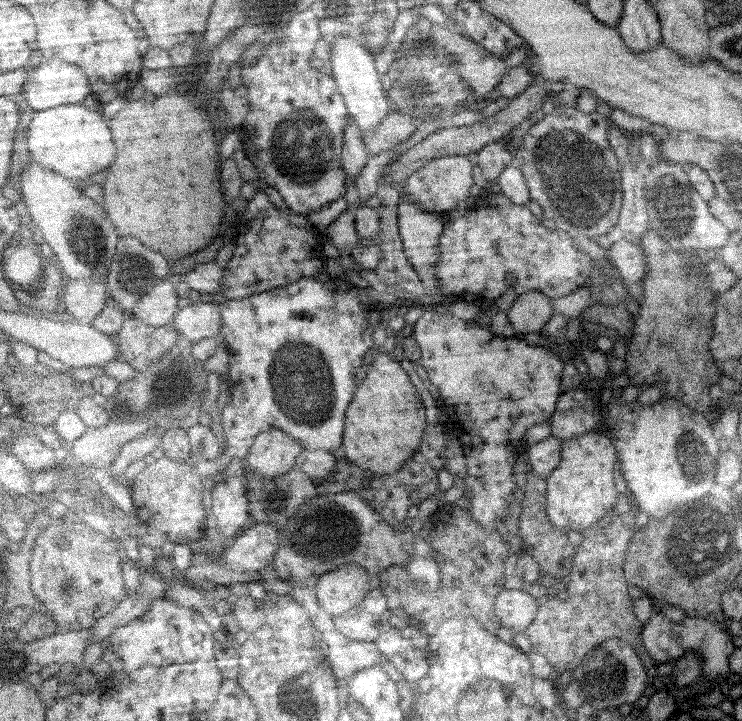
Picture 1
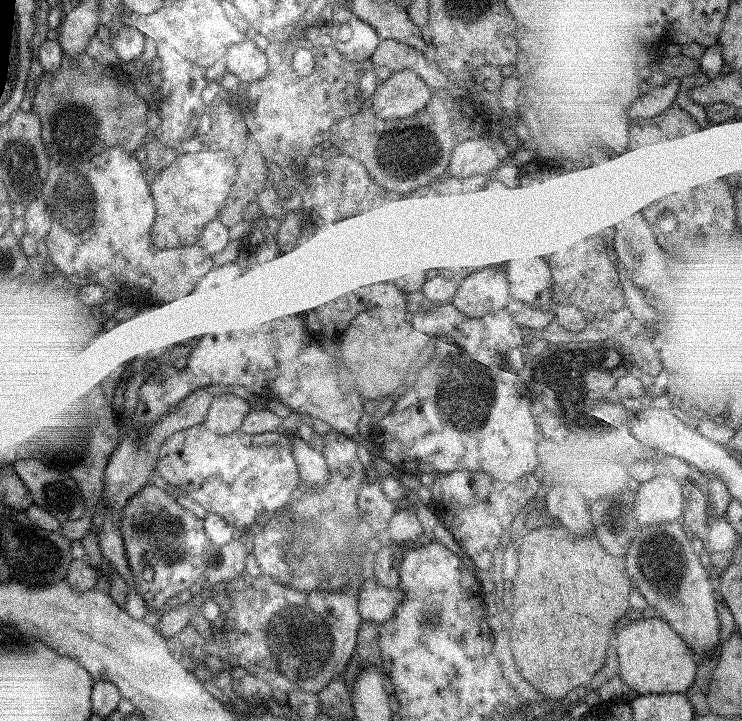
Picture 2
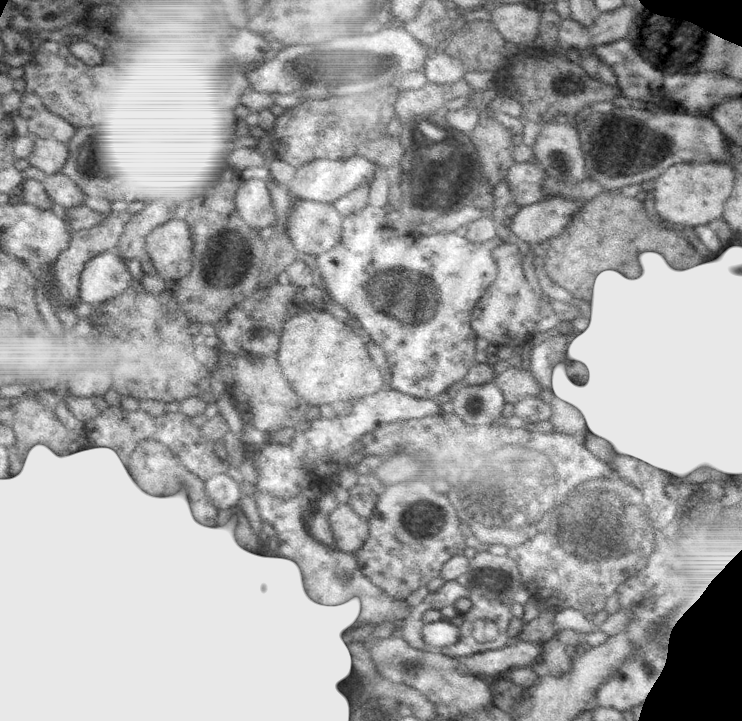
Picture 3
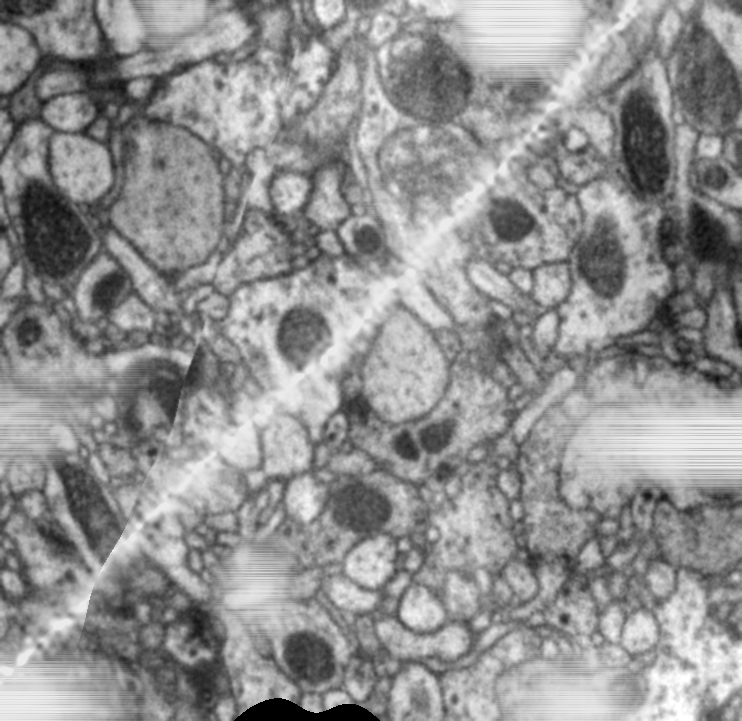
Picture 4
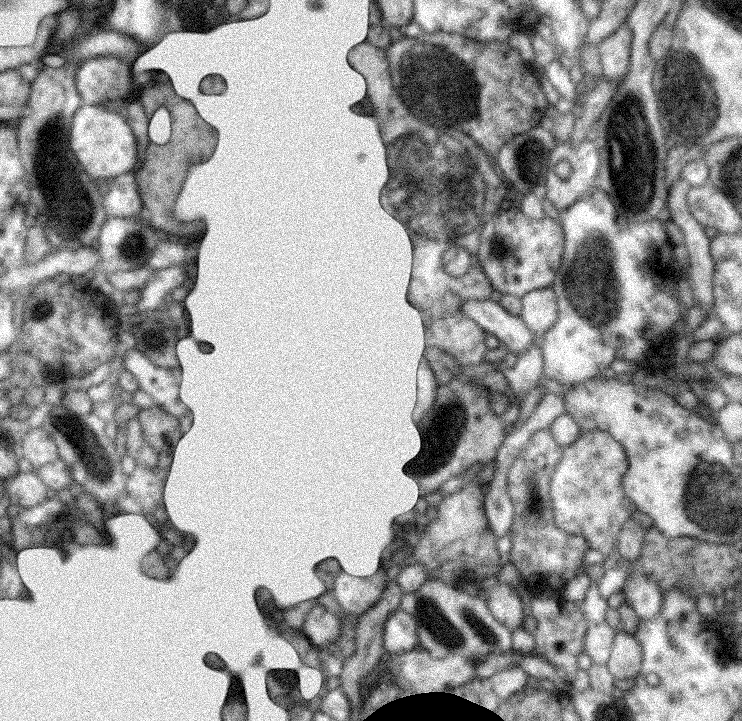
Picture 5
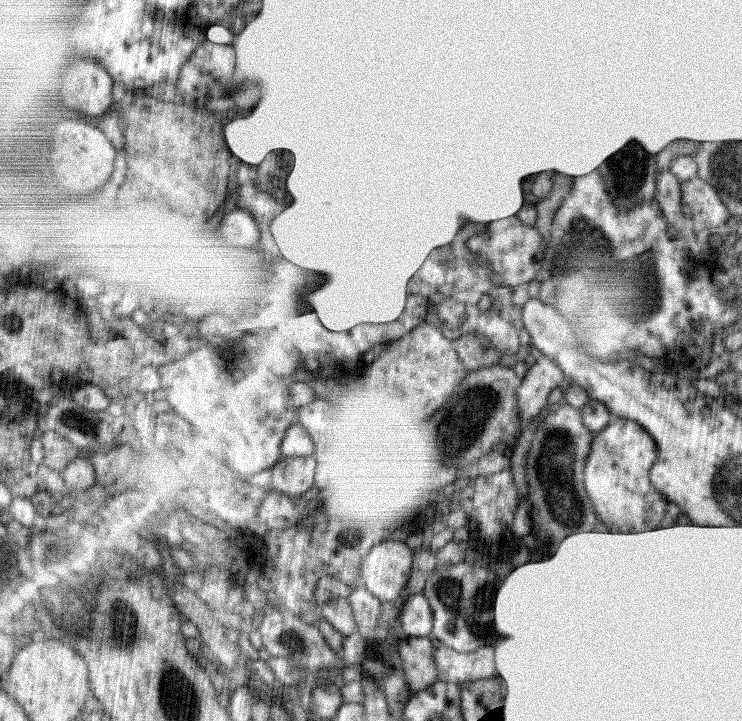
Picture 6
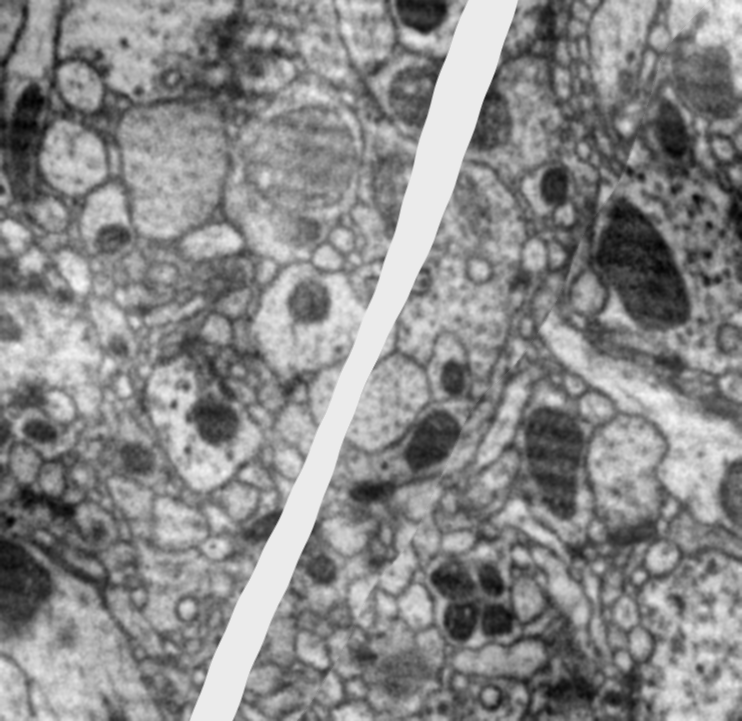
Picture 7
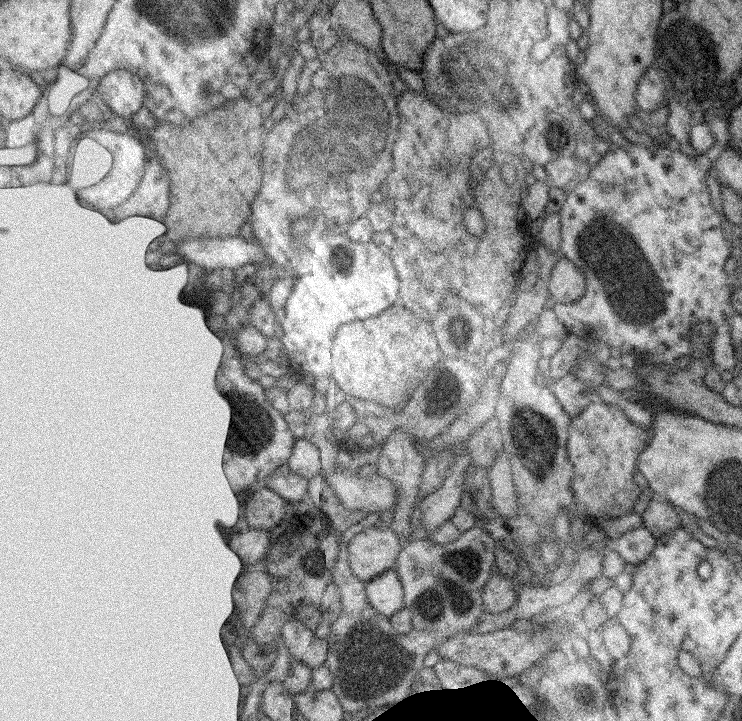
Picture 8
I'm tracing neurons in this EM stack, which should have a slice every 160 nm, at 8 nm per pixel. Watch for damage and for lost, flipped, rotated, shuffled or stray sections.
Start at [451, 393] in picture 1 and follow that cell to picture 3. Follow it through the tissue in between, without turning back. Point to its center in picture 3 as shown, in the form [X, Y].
[320, 587]

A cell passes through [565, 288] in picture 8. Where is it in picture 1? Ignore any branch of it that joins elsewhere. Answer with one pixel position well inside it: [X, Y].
[530, 313]

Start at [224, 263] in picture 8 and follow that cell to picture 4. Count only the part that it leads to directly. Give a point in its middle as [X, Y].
[290, 191]

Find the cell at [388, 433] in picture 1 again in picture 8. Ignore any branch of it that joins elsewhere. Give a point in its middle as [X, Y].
[381, 360]

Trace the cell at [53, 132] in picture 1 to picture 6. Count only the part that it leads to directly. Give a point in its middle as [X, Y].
[82, 158]

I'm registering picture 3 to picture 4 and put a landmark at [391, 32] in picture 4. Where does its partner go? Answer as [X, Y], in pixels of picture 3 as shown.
[652, 514]

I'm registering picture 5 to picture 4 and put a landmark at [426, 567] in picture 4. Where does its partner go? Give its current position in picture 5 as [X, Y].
[411, 594]

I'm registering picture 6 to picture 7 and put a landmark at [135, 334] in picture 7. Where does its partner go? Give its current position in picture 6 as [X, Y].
[134, 330]

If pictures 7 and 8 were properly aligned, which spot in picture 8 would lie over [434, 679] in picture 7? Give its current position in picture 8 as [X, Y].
[401, 669]

